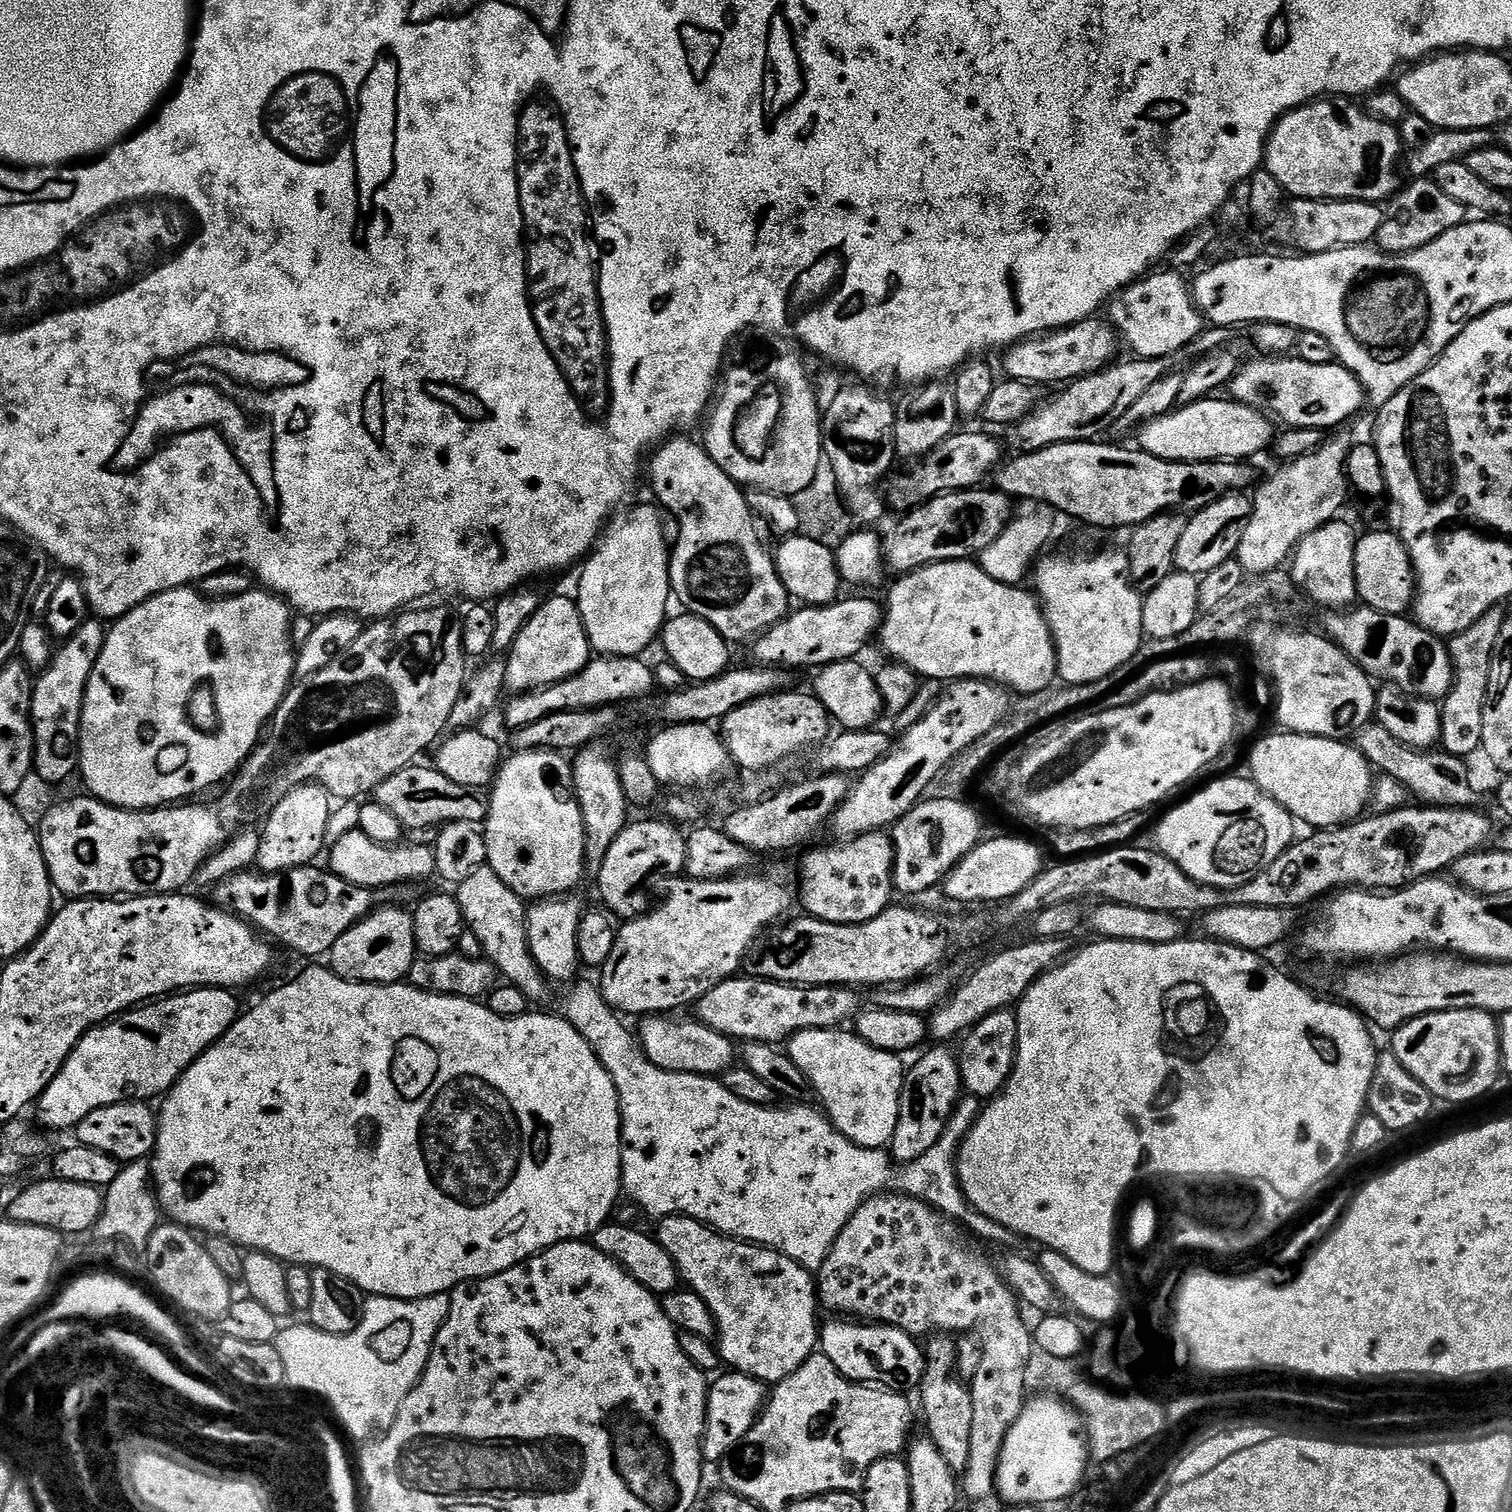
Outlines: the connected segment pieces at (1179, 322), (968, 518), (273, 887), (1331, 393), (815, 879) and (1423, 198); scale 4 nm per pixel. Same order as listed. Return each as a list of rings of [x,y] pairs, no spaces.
[[[1159,271],[1129,284],[1106,304],[1107,319],[1115,326],[1119,339],[1145,360],[1164,360],[1179,348],[1187,349],[1202,331],[1200,309],[1192,299],[1189,281],[1176,272]]]
[[[988,486],[942,492],[934,499],[905,511],[901,515],[904,517],[888,533],[883,533],[884,563],[896,574],[907,574],[923,568],[925,564],[979,557],[1004,531],[1009,515],[1008,504],[1009,497]]]
[[[305,866],[295,868],[289,872],[263,873],[259,870],[245,870],[237,872],[234,876],[228,876],[221,880],[219,884],[211,889],[211,903],[215,907],[222,908],[233,916],[248,921],[257,932],[265,937],[271,938],[277,945],[285,944],[288,948],[293,948],[296,952],[301,952],[304,956],[320,956],[331,953],[334,942],[346,930],[350,930],[360,920],[364,920],[377,907],[377,893],[370,888],[354,886],[342,878],[338,878],[331,872],[324,872],[317,866]]]
[[[1288,354],[1256,359],[1260,360],[1241,363],[1239,372],[1232,377],[1231,399],[1257,408],[1269,418],[1280,419],[1281,425],[1289,429],[1336,428],[1346,423],[1360,407],[1365,407],[1364,388],[1352,371],[1339,362],[1311,364]]]
[[[887,831],[863,832],[843,842],[836,842],[833,848],[816,848],[804,860],[804,881],[798,884],[798,900],[804,903],[803,911],[817,920],[835,924],[861,924],[875,916],[881,916],[885,908],[893,903],[894,846]]]
[[[1416,178],[1408,183],[1412,184],[1405,188],[1403,185],[1383,209],[1374,244],[1384,252],[1418,250],[1434,242],[1434,238],[1442,238],[1446,230],[1454,230],[1454,226],[1465,223],[1466,209],[1454,202],[1454,198],[1449,198],[1444,191],[1438,190],[1435,179]]]

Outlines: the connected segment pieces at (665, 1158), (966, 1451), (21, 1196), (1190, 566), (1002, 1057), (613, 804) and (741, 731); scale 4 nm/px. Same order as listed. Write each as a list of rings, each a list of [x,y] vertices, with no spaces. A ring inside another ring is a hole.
[[[581,979],[573,983],[567,989],[564,996],[564,1009],[562,1015],[564,1019],[586,1038],[590,1050],[602,1062],[602,1066],[612,1076],[614,1086],[618,1090],[618,1102],[620,1103],[620,1178],[622,1181],[622,1192],[625,1197],[629,1196],[631,1203],[635,1205],[641,1213],[655,1218],[665,1216],[689,1216],[692,1219],[700,1220],[712,1229],[720,1232],[724,1236],[733,1236],[735,1240],[747,1240],[749,1244],[758,1244],[762,1248],[773,1248],[775,1252],[781,1252],[786,1258],[798,1262],[807,1272],[819,1273],[822,1262],[826,1262],[829,1250],[834,1246],[838,1234],[850,1222],[850,1218],[862,1206],[869,1196],[883,1193],[888,1183],[890,1185],[897,1179],[897,1169],[894,1161],[883,1148],[863,1148],[854,1142],[850,1142],[837,1128],[832,1127],[832,1121],[824,1115],[823,1111],[815,1107],[807,1108],[807,1103],[796,1102],[792,1108],[776,1108],[766,1104],[751,1104],[742,1098],[734,1098],[730,1090],[719,1079],[711,1076],[695,1076],[685,1072],[667,1072],[658,1066],[654,1066],[646,1057],[644,1050],[640,1047],[640,1042],[635,1031],[632,1032],[623,1024],[621,1017],[615,1008],[611,1008],[606,1002],[606,998],[601,994],[599,987],[588,980]]]
[[[936,1334],[927,1341],[924,1378],[918,1389],[924,1407],[927,1435],[942,1450],[942,1458],[950,1470],[962,1474],[970,1462],[970,1430],[974,1430],[972,1389],[956,1371],[956,1340],[948,1334]],[[929,1343],[929,1344],[928,1344]]]
[[[47,1179],[36,1180],[33,1184],[26,1185],[9,1202],[7,1219],[14,1224],[49,1228],[68,1238],[79,1237],[79,1232],[91,1233],[104,1209],[104,1192],[94,1186],[82,1186],[82,1182]]]
[[[1229,492],[1209,500],[1203,508],[1195,509],[1189,516],[1192,517],[1187,517],[1182,538],[1178,540],[1175,571],[1199,578],[1214,570],[1214,566],[1222,566],[1222,562],[1235,557],[1244,528],[1252,517],[1252,496]]]
[[[1012,1010],[991,1012],[986,1018],[982,1018],[975,1026],[968,1029],[963,1039],[959,1041],[960,1052],[958,1048],[960,1082],[967,1095],[979,1098],[1000,1095],[1016,1061],[1017,1038],[1016,1013]]]
[[[598,746],[584,748],[572,764],[574,798],[580,803],[584,819],[584,863],[587,871],[592,874],[599,873],[606,858],[606,850],[610,850],[614,838],[618,838],[618,834],[626,827],[630,811],[628,799],[622,790],[619,767],[615,763],[611,764],[607,754],[596,747]]]
[[[781,690],[771,696],[759,696],[754,702],[738,706],[719,721],[720,739],[724,741],[735,767],[737,764],[738,767],[745,768],[748,774],[775,769],[779,760],[784,760],[803,748],[811,749],[829,735],[830,717],[822,702],[809,693],[807,696],[804,692],[788,691]]]

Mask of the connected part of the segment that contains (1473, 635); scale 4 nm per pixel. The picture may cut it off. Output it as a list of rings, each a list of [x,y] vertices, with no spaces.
[[[1500,606],[1486,610],[1486,614],[1478,618],[1478,622],[1474,622],[1472,626],[1447,641],[1453,674],[1452,686],[1447,696],[1443,698],[1440,709],[1442,718],[1440,744],[1443,751],[1449,752],[1451,756],[1465,758],[1472,751],[1482,747],[1482,718],[1488,693],[1490,662],[1494,646],[1498,642],[1498,634],[1502,634],[1505,615],[1505,609]]]

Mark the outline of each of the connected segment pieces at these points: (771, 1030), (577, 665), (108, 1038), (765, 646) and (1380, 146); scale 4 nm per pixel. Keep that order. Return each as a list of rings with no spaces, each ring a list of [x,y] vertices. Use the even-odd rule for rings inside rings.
[[[740,979],[723,980],[694,1005],[695,1019],[724,1036],[732,1037],[736,1042],[757,1040],[763,1044],[779,1045],[794,1033],[807,1028],[835,1028],[843,1025],[843,1020],[857,1011],[857,993],[851,988],[809,988],[775,984],[773,980]]]
[[[571,595],[548,596],[506,652],[504,687],[512,694],[548,688],[581,672],[593,656],[575,599]]]
[[[193,988],[179,994],[169,994],[97,1024],[76,1043],[72,1053],[64,1059],[60,1073],[40,1095],[35,1109],[37,1118],[48,1128],[72,1130],[78,1122],[82,1122],[82,1118],[86,1118],[86,1114],[102,1106],[125,1104],[128,1100],[152,1102],[155,1096],[163,1097],[215,1040],[228,1033],[236,1017],[241,1015],[242,1007],[232,996],[235,995],[226,988]]]
[[[856,596],[853,600],[837,599],[830,604],[800,606],[789,611],[783,620],[767,632],[751,641],[752,656],[757,665],[771,666],[781,670],[788,668],[812,668],[819,670],[835,660],[854,660],[868,644],[868,639],[877,635],[882,619],[879,603]]]
[[[1317,98],[1280,117],[1264,146],[1263,167],[1289,197],[1298,200],[1371,200],[1384,202],[1397,191],[1396,163],[1401,163],[1402,141],[1397,129],[1368,115],[1348,98]]]

